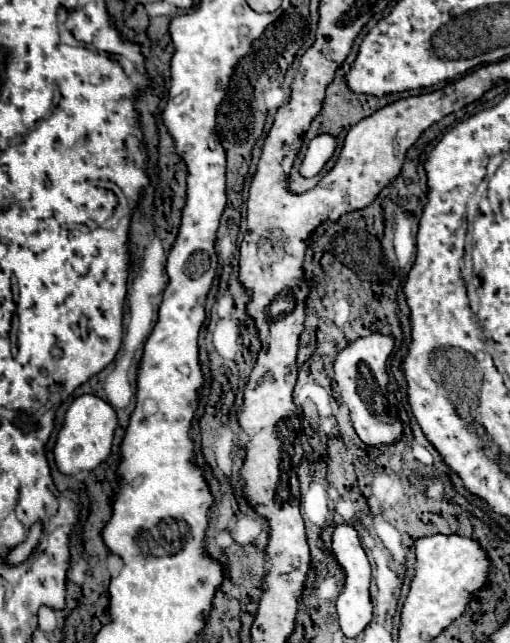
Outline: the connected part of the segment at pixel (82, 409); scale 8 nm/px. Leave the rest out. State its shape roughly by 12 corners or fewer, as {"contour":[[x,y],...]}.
{"contour":[[95,395],[77,397],[53,449],[67,475],[111,453],[117,415]]}

